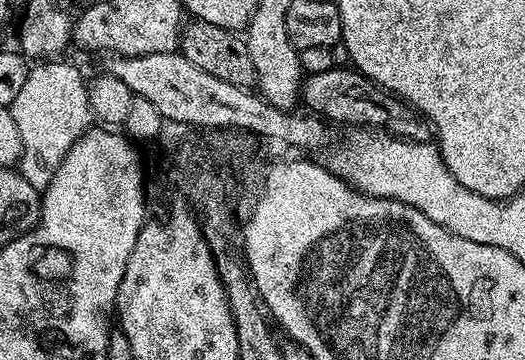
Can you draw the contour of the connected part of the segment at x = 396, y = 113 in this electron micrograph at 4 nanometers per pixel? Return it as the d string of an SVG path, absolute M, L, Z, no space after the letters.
M335 67L328 71L312 73L303 80L302 101L304 105L307 105L305 108L311 114L330 123L333 121L358 121L354 123L388 133L400 141L417 141L427 136L427 122L420 119L420 114L411 105L407 105L393 93L375 85L363 73L350 67L345 68Z

